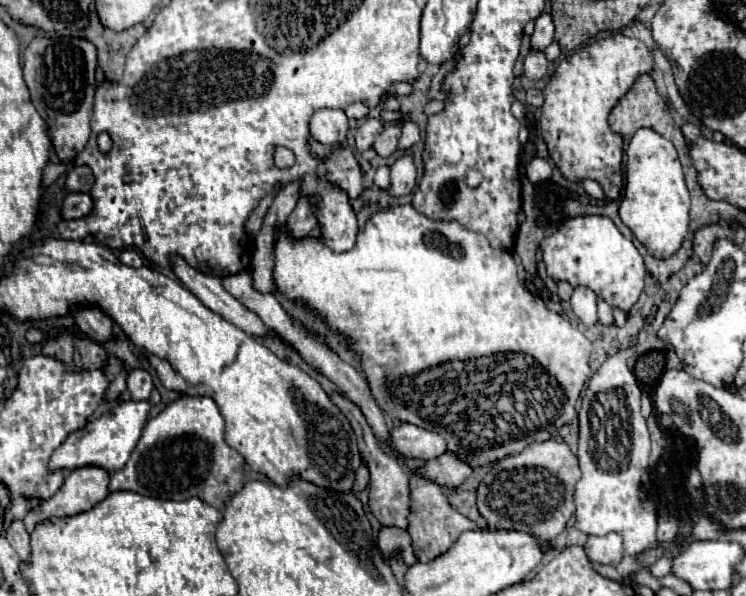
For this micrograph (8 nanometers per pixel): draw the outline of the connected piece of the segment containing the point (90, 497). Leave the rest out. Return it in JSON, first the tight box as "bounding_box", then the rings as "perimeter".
{"bounding_box":[24,467,110,533],"perimeter":[[[80,467],[66,473],[60,491],[28,511],[24,519],[26,531],[32,533],[38,521],[46,521],[50,517],[68,517],[92,509],[108,495],[108,483],[110,475],[100,467]]]}

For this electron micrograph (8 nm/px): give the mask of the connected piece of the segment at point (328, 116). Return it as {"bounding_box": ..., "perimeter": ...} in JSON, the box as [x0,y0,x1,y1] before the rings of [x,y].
{"bounding_box":[310,109,348,145],"perimeter":[[[320,109],[310,119],[310,135],[322,145],[342,145],[348,137],[348,117],[340,109]]]}

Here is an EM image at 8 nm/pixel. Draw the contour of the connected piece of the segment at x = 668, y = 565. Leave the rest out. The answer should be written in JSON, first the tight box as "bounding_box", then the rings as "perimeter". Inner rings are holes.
{"bounding_box":[650,557,672,577],"perimeter":[[[660,557],[660,559],[650,567],[650,573],[652,573],[654,577],[664,577],[664,575],[670,573],[670,569],[672,569],[672,559],[670,559],[670,557]]]}

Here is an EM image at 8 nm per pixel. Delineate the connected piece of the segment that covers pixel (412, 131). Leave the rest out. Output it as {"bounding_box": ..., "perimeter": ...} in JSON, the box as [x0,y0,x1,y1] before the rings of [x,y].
{"bounding_box":[398,121,420,151],"perimeter":[[[404,121],[404,125],[402,125],[402,137],[400,137],[400,141],[398,141],[398,151],[408,149],[408,147],[414,145],[416,141],[420,141],[420,131],[418,131],[418,127],[416,127],[412,121]]]}

